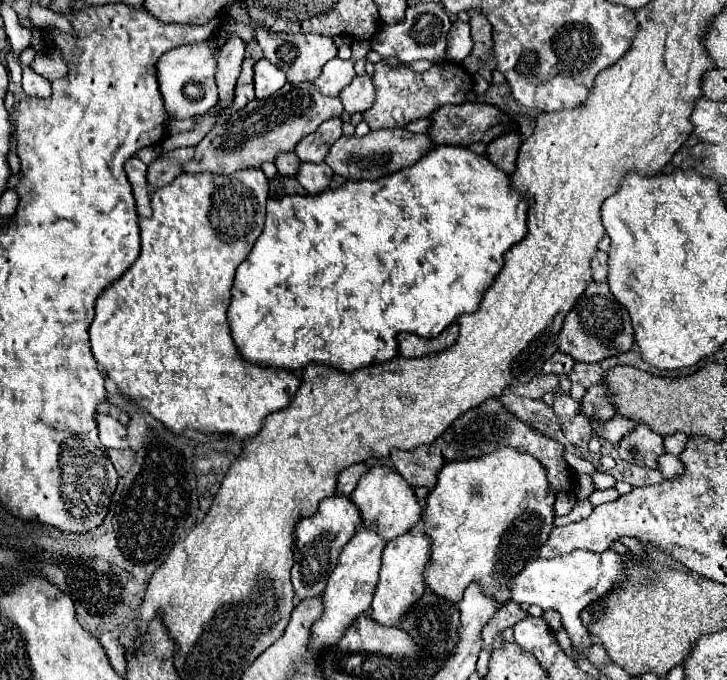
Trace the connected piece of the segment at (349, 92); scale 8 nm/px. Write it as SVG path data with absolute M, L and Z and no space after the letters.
M370 75L354 77L354 81L340 91L340 101L346 113L364 113L374 103L374 85Z

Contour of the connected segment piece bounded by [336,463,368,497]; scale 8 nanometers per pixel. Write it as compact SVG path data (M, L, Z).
M364 463L346 467L346 469L340 473L340 477L338 477L338 487L336 487L336 491L338 491L340 495L346 495L346 497L352 495L352 489L356 487L358 479L362 477L362 473L366 473L366 471L368 471L368 467L366 467Z

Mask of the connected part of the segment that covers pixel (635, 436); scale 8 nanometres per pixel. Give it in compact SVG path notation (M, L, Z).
M638 423L632 433L628 433L618 443L618 453L624 461L644 465L650 469L658 467L658 457L664 453L662 437L650 431L644 423Z

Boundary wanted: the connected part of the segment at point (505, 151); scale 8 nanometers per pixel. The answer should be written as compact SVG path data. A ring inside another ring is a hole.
M508 133L504 137L498 137L492 141L486 149L486 157L500 167L504 173L512 175L516 169L516 157L520 151L520 135L518 133Z

